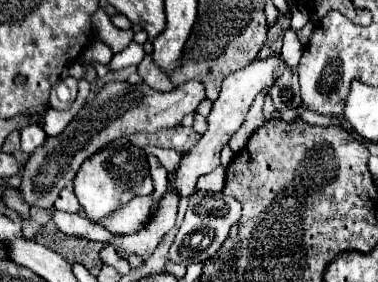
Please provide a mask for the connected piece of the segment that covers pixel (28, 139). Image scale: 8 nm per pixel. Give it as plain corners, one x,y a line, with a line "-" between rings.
30,124
30,126
26,126
26,130
20,132
20,138
22,138
22,150
30,154
34,148
38,148
46,140
46,134
44,134
42,126

